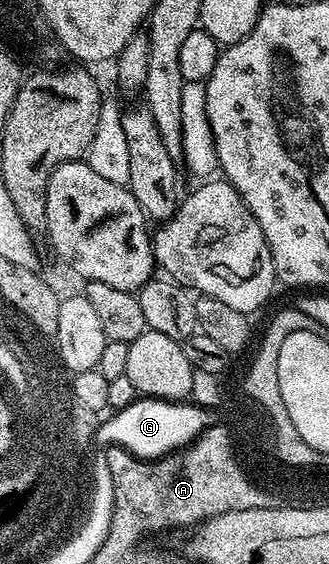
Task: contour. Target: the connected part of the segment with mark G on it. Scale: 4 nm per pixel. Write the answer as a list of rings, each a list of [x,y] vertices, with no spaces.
[[[137,398],[125,407],[116,411],[111,418],[98,425],[95,435],[106,447],[120,446],[130,453],[146,460],[162,457],[174,450],[180,450],[194,442],[204,430],[212,425],[213,416],[210,409],[196,404],[184,404],[179,400],[162,400],[157,398]]]

